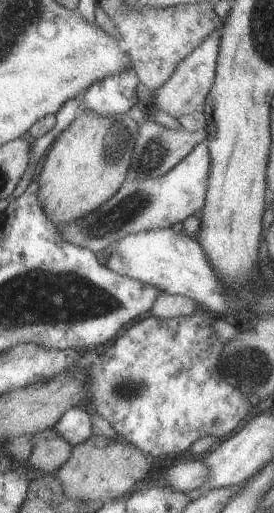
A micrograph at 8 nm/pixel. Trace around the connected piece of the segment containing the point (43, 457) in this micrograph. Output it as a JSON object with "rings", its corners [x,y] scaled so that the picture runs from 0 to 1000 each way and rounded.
{"rings":[[[197,834],[128,846],[124,862],[131,873],[109,895],[117,912],[201,924],[259,895],[270,869]]]}

